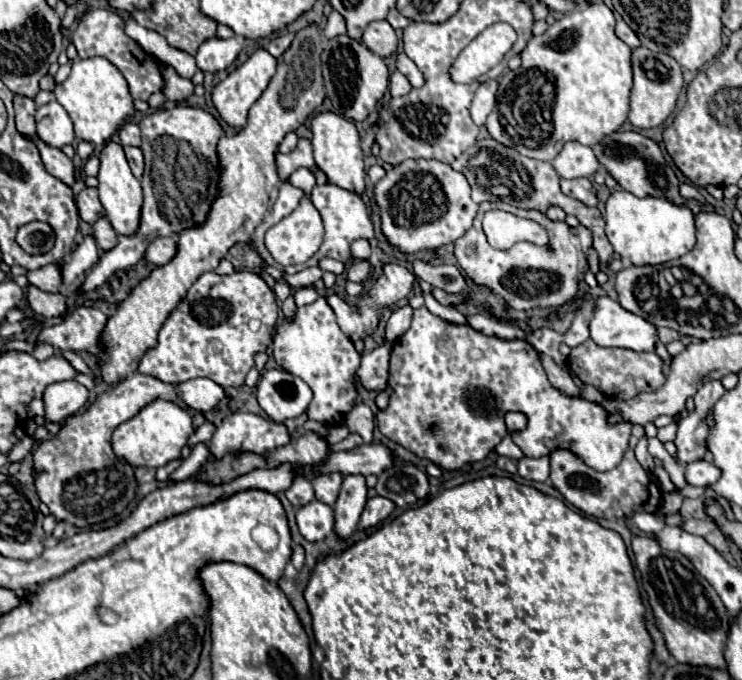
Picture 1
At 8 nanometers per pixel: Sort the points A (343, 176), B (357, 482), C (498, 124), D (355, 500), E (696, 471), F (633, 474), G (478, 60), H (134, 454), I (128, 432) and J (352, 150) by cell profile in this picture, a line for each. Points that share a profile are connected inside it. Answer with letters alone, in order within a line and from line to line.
A J
B D
C
E
F
G
H I

